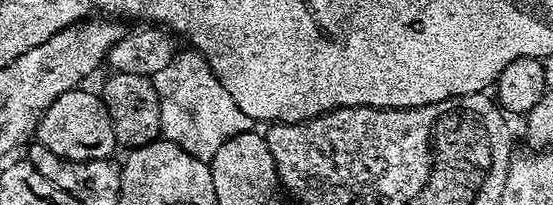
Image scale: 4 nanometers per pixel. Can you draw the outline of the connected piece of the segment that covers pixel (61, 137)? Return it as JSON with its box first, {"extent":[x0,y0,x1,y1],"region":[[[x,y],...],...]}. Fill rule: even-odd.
{"extent":[37,91,119,160],"region":[[[82,91],[60,94],[60,98],[48,106],[37,128],[37,143],[63,160],[109,160],[115,155],[114,148],[119,147],[119,142],[106,101],[97,91]]]}

